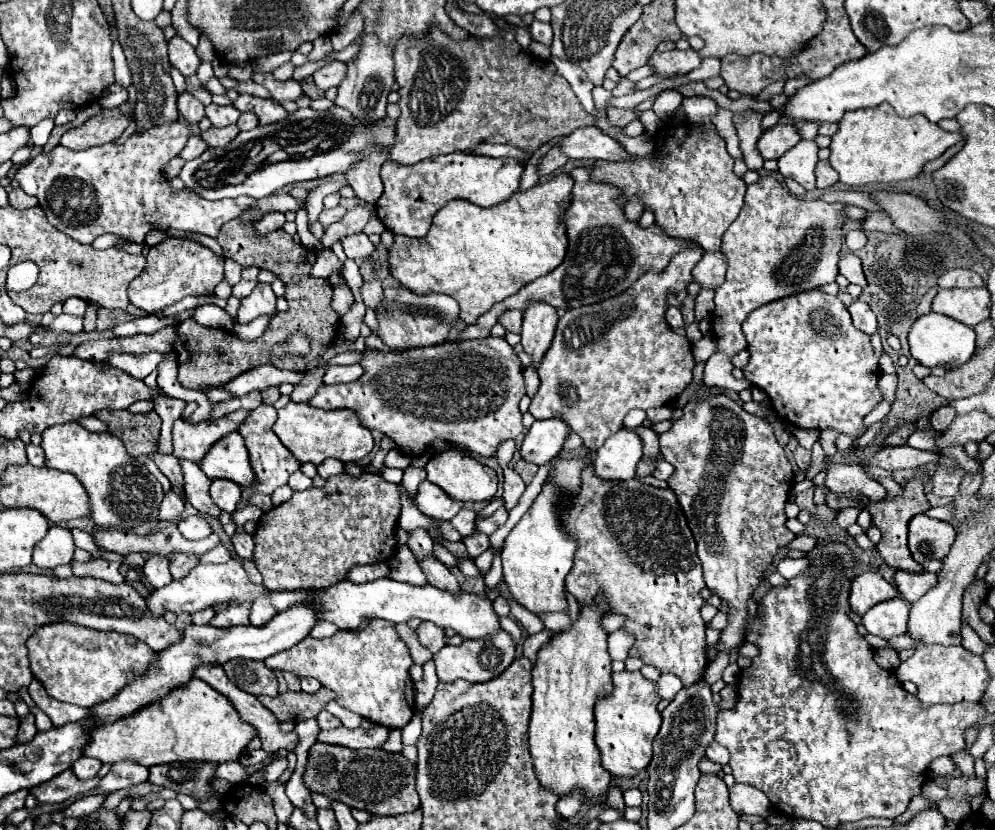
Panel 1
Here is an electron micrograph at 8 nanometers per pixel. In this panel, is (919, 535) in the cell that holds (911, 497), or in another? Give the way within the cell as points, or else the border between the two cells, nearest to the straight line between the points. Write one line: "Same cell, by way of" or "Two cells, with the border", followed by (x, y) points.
Two cells, with the border (923, 565), (918, 564), (912, 558), (908, 546), (908, 534), (910, 520), (918, 514), (926, 513)

